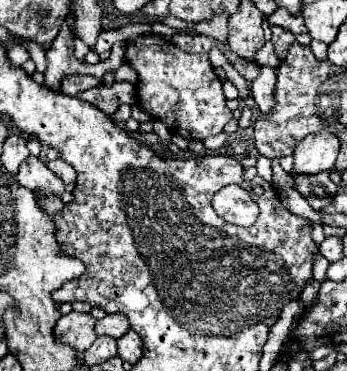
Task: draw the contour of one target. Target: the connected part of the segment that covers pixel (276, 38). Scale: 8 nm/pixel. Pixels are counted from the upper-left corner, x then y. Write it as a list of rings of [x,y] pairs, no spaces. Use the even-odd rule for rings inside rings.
[[[272,26],[272,44],[274,44],[274,48],[276,48],[276,54],[284,60],[286,58],[286,54],[288,54],[288,48],[290,48],[290,44],[296,40],[296,36],[290,32],[290,30],[286,30],[286,28],[280,28],[280,26]]]

